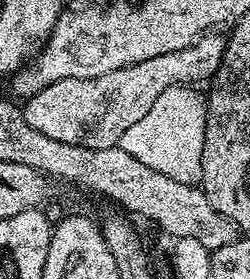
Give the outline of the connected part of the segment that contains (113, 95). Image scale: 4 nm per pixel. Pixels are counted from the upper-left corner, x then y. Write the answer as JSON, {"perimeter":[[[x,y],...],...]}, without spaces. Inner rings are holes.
{"perimeter":[[[207,32],[188,48],[140,60],[138,64],[104,72],[104,76],[92,76],[92,80],[56,80],[56,84],[48,84],[48,88],[25,99],[22,115],[29,126],[36,128],[36,132],[44,132],[44,136],[50,136],[52,140],[89,150],[112,148],[119,145],[124,132],[128,132],[128,128],[132,128],[132,124],[136,124],[136,120],[141,120],[148,108],[152,108],[160,92],[173,86],[205,83],[213,79],[226,51],[226,38],[220,35]]]}

